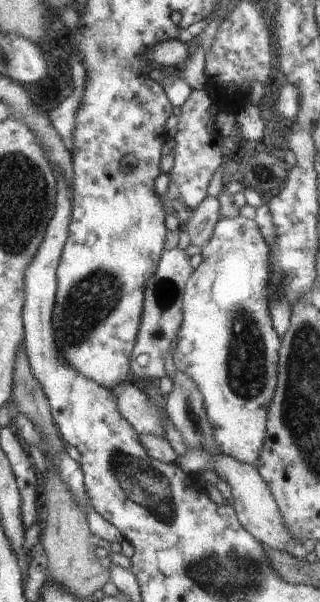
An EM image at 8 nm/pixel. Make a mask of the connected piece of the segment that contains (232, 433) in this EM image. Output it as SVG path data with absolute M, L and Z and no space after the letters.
M236 216L222 218L212 237L202 247L202 263L188 278L183 293L183 320L177 333L174 365L186 372L204 396L206 416L220 453L236 462L256 468L266 438L266 420L276 390L281 338L274 332L269 314L266 288L270 283L269 248L254 220Z

